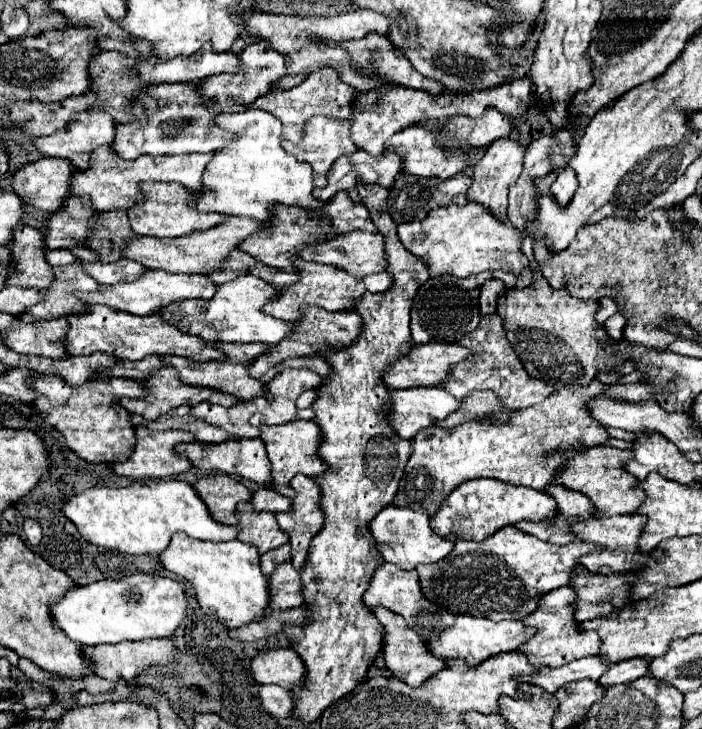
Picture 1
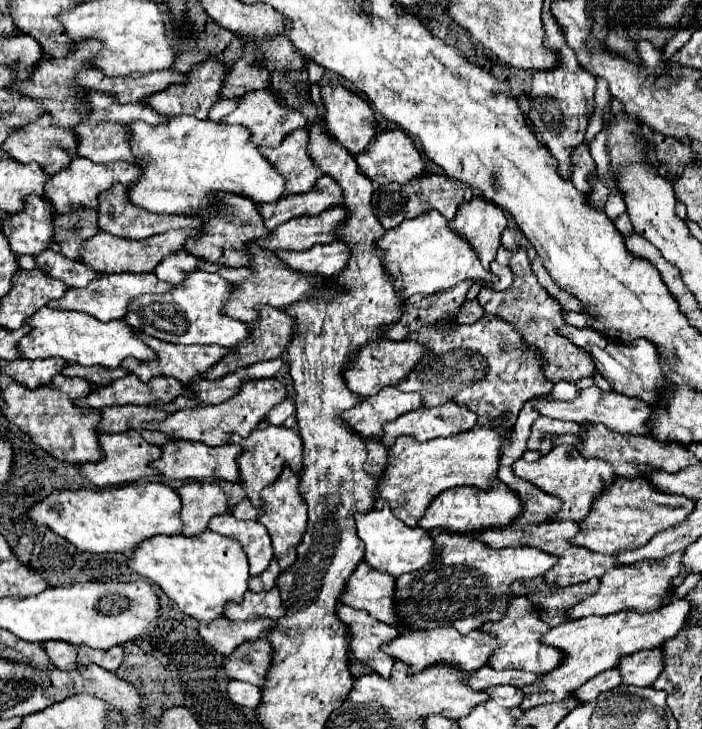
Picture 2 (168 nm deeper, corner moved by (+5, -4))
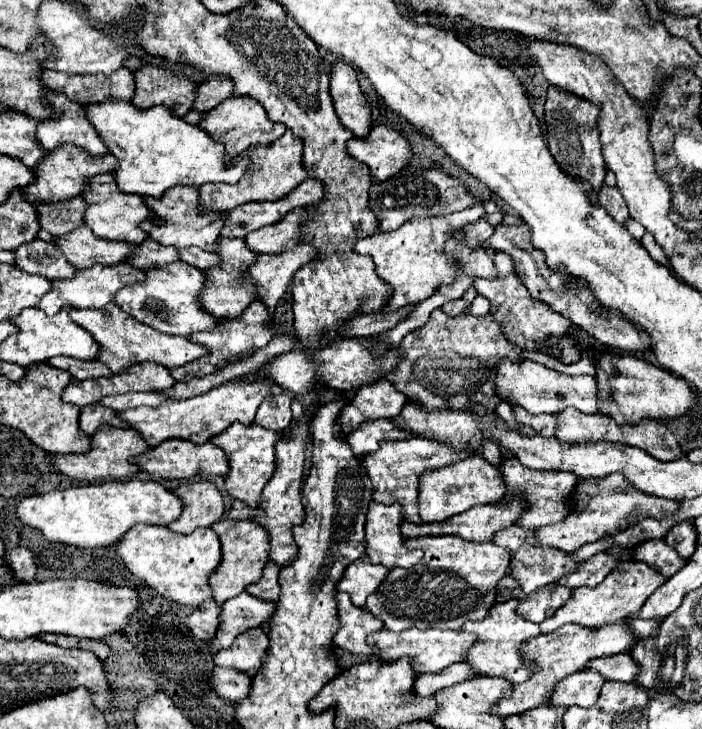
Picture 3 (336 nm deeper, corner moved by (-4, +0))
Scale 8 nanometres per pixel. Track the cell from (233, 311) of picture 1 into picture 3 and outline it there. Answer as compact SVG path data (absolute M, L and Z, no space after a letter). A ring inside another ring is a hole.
M174 262L156 270L146 272L146 280L142 284L128 286L116 294L116 304L140 320L142 324L148 324L150 328L164 332L164 334L178 334L178 336L190 336L194 332L210 332L220 326L218 318L204 312L198 304L198 296L204 290L206 284L206 272L200 268L192 268L184 262Z

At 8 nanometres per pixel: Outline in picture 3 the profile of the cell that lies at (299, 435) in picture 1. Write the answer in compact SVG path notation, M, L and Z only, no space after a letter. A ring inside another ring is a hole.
M232 424L220 436L212 438L212 442L216 442L216 446L224 448L224 452L228 456L230 472L226 476L226 490L234 498L244 500L252 508L258 508L262 488L268 484L268 480L274 476L274 470L276 470L276 450L274 448L280 442L280 438L284 438L284 434L264 430L258 424L252 424L252 426Z

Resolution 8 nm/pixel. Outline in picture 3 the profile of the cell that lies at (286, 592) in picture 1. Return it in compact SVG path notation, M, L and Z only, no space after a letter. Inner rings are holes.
M242 592L222 604L222 616L220 616L220 632L216 634L216 640L212 642L214 652L220 648L228 648L234 638L250 628L262 626L266 620L272 618L276 612L276 602L260 600L248 592Z

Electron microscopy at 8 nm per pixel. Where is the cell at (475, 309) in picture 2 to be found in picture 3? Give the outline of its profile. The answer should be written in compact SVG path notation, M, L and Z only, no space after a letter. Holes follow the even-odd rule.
M460 298L460 300L456 300L456 302L448 302L448 304L442 306L442 310L444 310L448 316L452 316L452 318L464 314L468 308L470 308L470 302L464 300L464 298Z

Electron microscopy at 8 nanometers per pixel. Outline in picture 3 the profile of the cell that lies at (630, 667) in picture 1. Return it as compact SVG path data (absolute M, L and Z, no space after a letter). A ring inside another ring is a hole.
M596 670L576 672L576 676L568 676L566 680L562 680L560 686L556 686L556 692L552 694L550 704L588 708L600 696L604 682L606 682L604 676Z

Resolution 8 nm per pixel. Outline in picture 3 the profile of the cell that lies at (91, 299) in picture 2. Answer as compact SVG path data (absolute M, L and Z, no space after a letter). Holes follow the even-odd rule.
M114 264L108 268L86 268L86 270L78 270L76 276L72 280L54 280L52 282L52 292L44 294L44 300L40 300L40 308L54 316L56 312L60 312L64 306L72 306L72 308L104 308L106 304L110 304L114 300L114 296L118 294L118 290L122 290L124 286L130 284L138 284L144 282L144 270L138 270L130 264Z

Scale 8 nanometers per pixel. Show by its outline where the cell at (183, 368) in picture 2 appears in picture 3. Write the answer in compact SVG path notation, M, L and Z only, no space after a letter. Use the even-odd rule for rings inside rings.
M106 304L104 308L98 308L98 310L72 308L70 316L72 316L72 320L76 320L76 324L86 328L96 338L96 342L100 342L98 360L108 364L112 368L112 372L116 372L116 374L128 372L130 366L142 364L142 362L156 362L166 368L178 368L178 366L184 366L186 362L194 362L208 354L206 346L196 344L184 336L168 336L168 334L148 328L146 324L140 324L136 318L128 316L116 304Z

